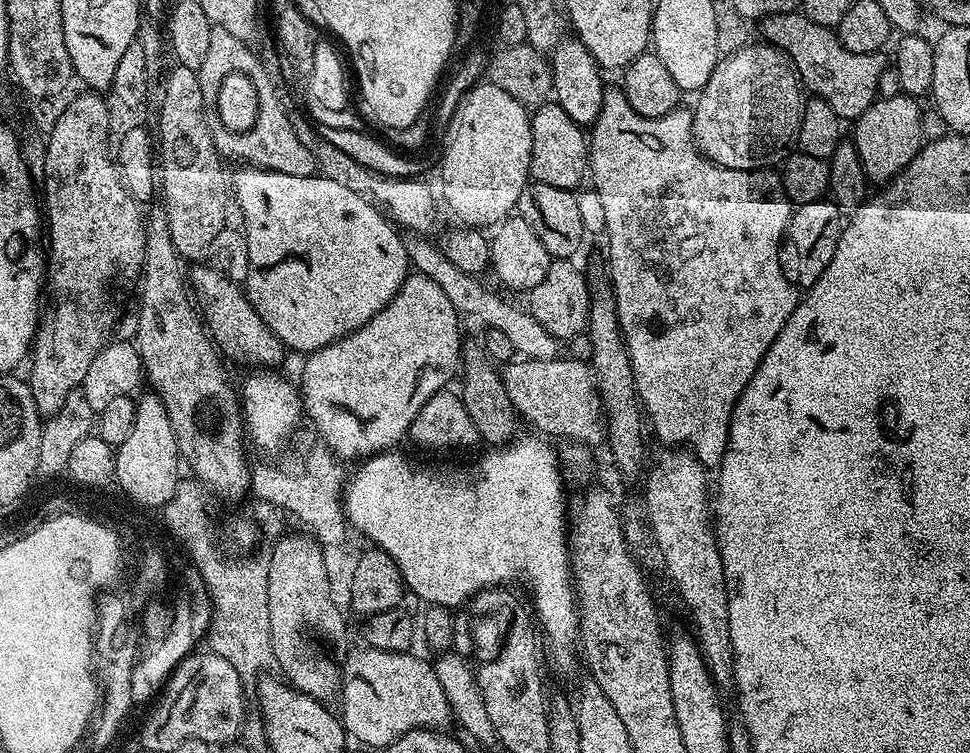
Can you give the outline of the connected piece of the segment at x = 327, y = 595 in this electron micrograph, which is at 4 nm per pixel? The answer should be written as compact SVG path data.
M285 534L277 539L271 545L272 556L267 557L272 658L275 667L284 671L283 679L293 688L315 700L332 702L340 690L348 624L332 597L321 542L311 534L292 535L296 536Z

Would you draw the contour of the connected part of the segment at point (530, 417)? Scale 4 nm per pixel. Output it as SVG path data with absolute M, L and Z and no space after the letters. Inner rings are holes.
M527 358L512 362L503 369L502 375L506 394L510 394L510 402L516 407L516 415L521 421L533 424L537 433L545 437L561 436L564 442L577 442L585 446L603 445L606 440L606 417L604 404L600 401L600 389L596 383L596 373L591 363L580 360L530 360Z

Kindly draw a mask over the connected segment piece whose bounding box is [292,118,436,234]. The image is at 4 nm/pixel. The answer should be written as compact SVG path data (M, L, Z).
M299 118L293 119L292 122L294 134L298 134L298 142L302 142L302 146L306 146L306 150L310 150L310 154L314 154L316 172L319 175L330 178L330 182L338 182L342 186L347 186L349 190L367 196L373 204L383 209L401 229L421 234L429 234L428 232L435 230L435 210L420 208L420 202L428 202L432 198L432 192L423 184L423 179L379 176L366 166L354 162L354 158L350 158L350 154L346 154L343 150L338 150L338 146L330 146L330 142L326 142L326 138L322 138L319 131L311 123L309 124Z

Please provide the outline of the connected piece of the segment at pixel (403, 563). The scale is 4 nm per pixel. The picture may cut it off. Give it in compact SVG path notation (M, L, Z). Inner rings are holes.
M517 435L511 442L493 447L481 458L477 464L472 464L469 468L419 468L416 464L411 464L406 457L400 453L400 450L389 450L379 452L376 456L367 457L359 465L356 473L351 473L343 490L344 510L349 525L356 528L362 535L368 539L375 547L381 548L398 566L398 570L404 579L405 589L412 592L420 600L425 600L425 605L437 604L440 607L448 607L453 610L459 609L459 604L467 605L472 597L483 592L485 588L495 588L497 586L511 585L511 580L522 580L530 582L532 596L535 599L534 607L539 625L548 634L550 644L550 662L556 666L562 675L568 676L578 664L578 641L580 639L580 610L578 607L578 597L574 587L574 575L570 563L570 545L568 542L568 533L570 531L570 504L566 499L564 501L564 476L560 473L561 465L558 463L558 452L551 448L547 439L539 435L532 436Z

